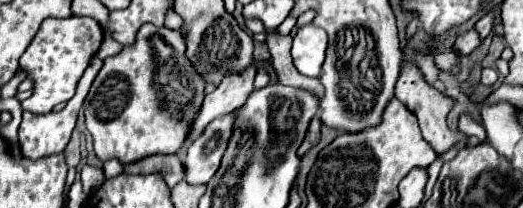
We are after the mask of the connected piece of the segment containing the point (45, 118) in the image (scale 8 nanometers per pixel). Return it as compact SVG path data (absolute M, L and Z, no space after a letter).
M94 56L90 62L90 66L86 68L84 76L80 78L80 84L76 88L76 94L72 100L68 100L68 104L64 106L64 110L60 112L48 112L48 114L32 114L32 112L24 112L22 114L22 124L20 124L20 142L22 142L22 154L25 158L31 160L40 160L40 158L46 158L46 156L52 156L52 154L60 154L64 152L68 140L70 140L70 134L76 126L76 118L78 118L78 110L82 108L82 102L98 74L98 70L102 68L102 60L97 56Z

